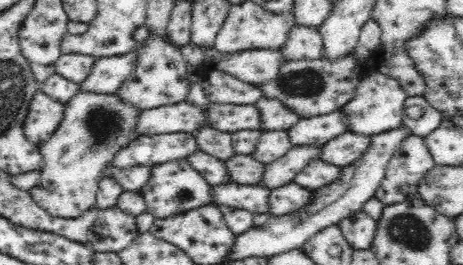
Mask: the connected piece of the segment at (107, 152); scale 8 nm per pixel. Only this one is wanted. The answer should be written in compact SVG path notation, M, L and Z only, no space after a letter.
M78 92L72 99L65 103L64 114L59 129L52 133L50 139L39 145L39 151L43 159L42 179L36 188L27 192L38 206L45 209L50 215L61 218L77 218L85 211L96 205L96 196L103 177L104 167L111 163L114 156L132 141L138 134L135 126L142 111L130 104L126 104L116 94L94 94L92 92Z

